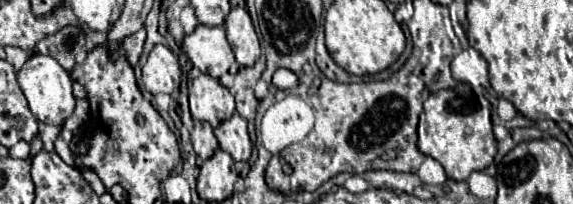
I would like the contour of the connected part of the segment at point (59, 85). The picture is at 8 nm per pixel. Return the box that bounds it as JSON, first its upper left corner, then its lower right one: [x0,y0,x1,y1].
[17,53,75,125]

